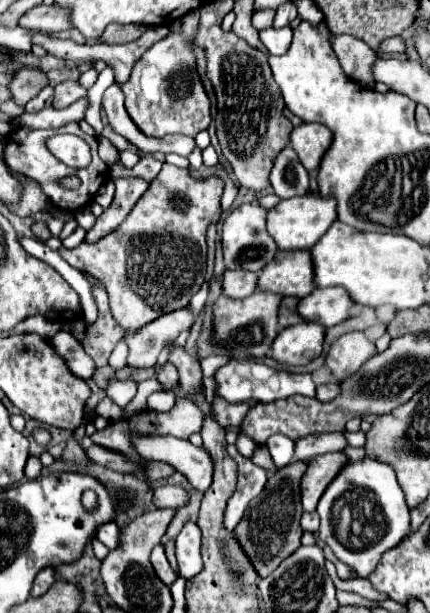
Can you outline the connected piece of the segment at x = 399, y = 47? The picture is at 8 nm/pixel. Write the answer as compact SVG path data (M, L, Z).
M401 37L387 38L381 43L380 54L384 53L396 53L403 54L406 52L406 45Z

